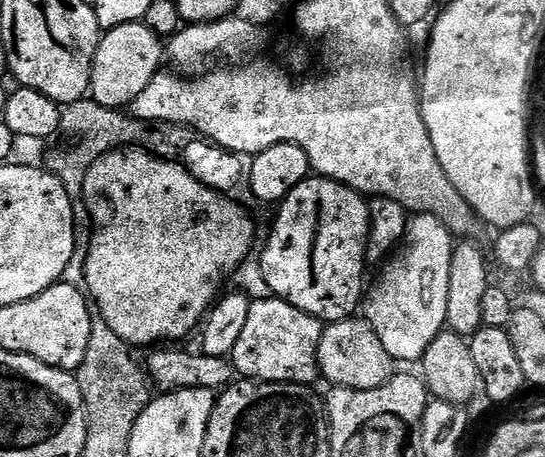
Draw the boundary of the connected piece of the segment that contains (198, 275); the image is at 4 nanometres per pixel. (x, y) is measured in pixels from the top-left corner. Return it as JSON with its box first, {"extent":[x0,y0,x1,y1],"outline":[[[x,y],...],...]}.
{"extent":[80,140,255,349],"outline":[[[135,140],[132,145],[112,145],[111,148],[102,150],[88,160],[89,164],[88,167],[84,167],[80,187],[82,187],[82,203],[86,206],[91,221],[94,222],[94,236],[91,237],[90,248],[86,251],[86,283],[84,282],[84,287],[97,314],[101,315],[102,320],[108,325],[108,329],[112,329],[112,333],[116,333],[116,337],[120,337],[134,349],[146,347],[149,343],[166,345],[171,342],[169,339],[184,338],[194,326],[195,330],[205,320],[210,308],[214,306],[223,290],[223,288],[221,289],[222,282],[225,279],[229,280],[238,266],[255,250],[254,223],[250,220],[249,213],[240,204],[233,203],[229,194],[214,191],[198,181],[181,158],[171,159],[165,153],[156,152],[138,140]]]}

